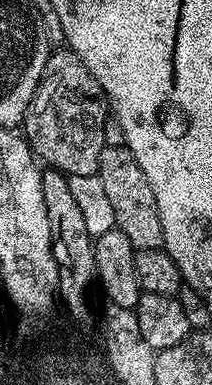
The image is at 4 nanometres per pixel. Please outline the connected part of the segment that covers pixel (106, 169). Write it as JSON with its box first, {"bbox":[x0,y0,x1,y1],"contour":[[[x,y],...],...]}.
{"bbox":[96,145,164,250],"contour":[[[106,145],[99,155],[99,167],[96,172],[103,179],[103,188],[107,200],[115,210],[115,226],[131,239],[134,250],[159,249],[164,246],[163,223],[159,223],[159,207],[155,207],[155,191],[151,191],[151,183],[147,183],[147,175],[143,175],[143,167],[135,163],[135,155],[124,145],[111,147]]]}

